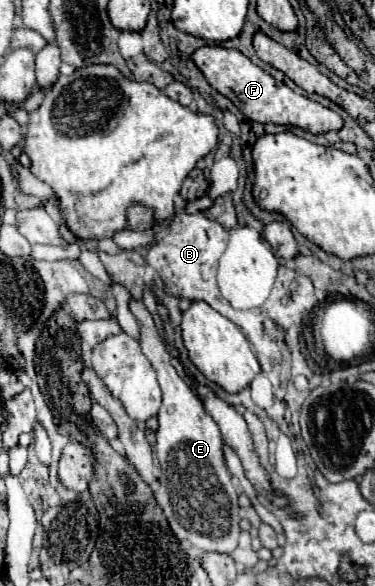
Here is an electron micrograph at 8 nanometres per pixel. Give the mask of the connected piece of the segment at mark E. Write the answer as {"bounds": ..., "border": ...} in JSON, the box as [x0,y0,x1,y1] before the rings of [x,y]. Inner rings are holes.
{"bounds":[129,296,241,554],"border":[[[131,296],[129,310],[133,312],[141,328],[141,350],[153,364],[159,386],[163,390],[163,406],[157,414],[159,430],[155,448],[161,474],[157,478],[157,486],[153,492],[155,500],[163,508],[163,514],[167,516],[167,522],[179,540],[187,540],[203,552],[229,554],[237,548],[241,528],[237,490],[231,482],[231,472],[225,466],[221,430],[215,424],[215,420],[205,412],[203,404],[197,400],[197,396],[191,392],[185,380],[173,368],[171,354],[159,338],[153,316],[145,308],[145,304]]]}

